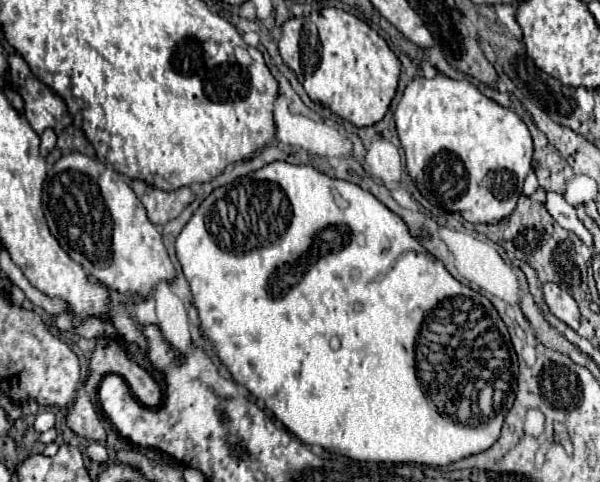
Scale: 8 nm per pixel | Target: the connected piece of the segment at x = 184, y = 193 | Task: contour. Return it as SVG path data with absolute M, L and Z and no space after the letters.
M129 180L129 184L135 190L135 194L141 198L149 220L157 226L165 226L167 222L177 218L183 212L183 208L187 208L195 200L195 192L191 188L163 192L139 180Z

